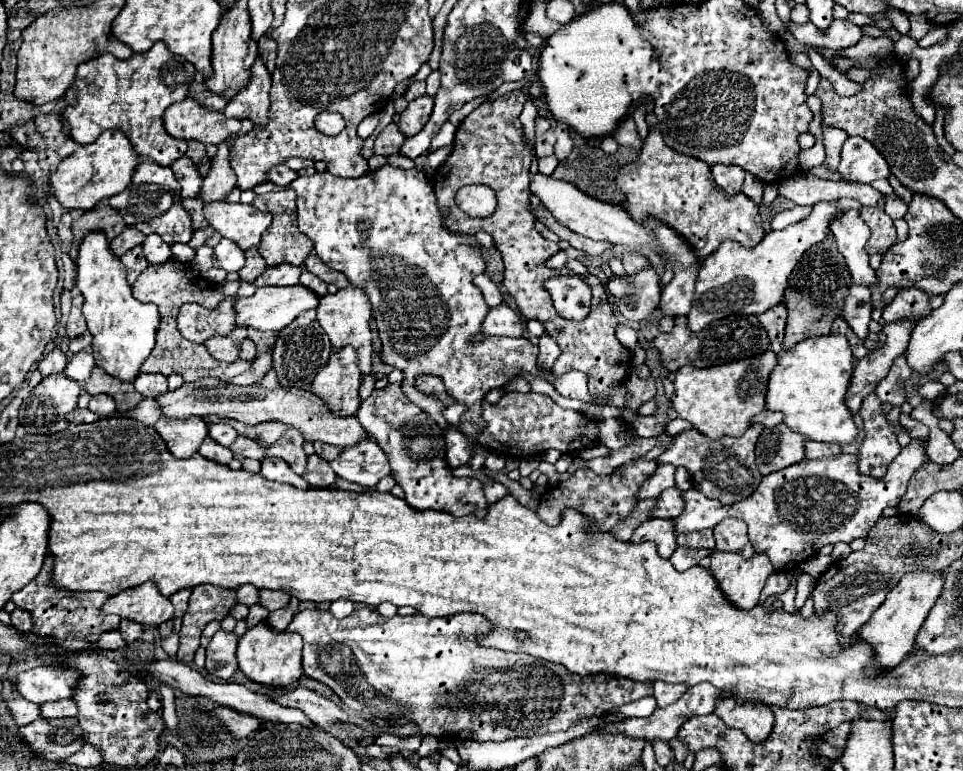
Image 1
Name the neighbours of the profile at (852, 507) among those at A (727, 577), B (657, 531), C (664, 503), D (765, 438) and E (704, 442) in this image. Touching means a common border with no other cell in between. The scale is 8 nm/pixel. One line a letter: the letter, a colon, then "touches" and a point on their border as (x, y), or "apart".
A: touches (766, 557)
B: touches (674, 527)
C: touches (684, 505)
D: touches (784, 467)
E: touches (733, 502)

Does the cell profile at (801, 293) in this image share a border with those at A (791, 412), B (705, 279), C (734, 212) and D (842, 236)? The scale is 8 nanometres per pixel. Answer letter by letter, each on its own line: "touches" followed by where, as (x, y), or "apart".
A: touches (804, 339)
B: touches (797, 263)
C: apart
D: touches (842, 256)

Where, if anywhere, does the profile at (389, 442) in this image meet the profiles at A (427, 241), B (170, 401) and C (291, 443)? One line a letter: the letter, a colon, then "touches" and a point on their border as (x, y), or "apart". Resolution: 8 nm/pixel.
A: touches (420, 407)
B: touches (361, 426)
C: apart

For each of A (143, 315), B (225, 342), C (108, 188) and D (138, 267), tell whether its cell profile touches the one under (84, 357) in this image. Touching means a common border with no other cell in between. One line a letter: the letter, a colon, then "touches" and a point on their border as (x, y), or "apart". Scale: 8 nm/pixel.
A: touches (93, 355)
B: apart
C: apart
D: apart

